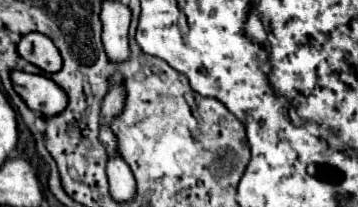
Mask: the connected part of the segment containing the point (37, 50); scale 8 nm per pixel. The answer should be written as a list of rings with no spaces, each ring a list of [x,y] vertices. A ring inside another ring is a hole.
[[[30,32],[22,36],[22,40],[18,42],[18,54],[44,72],[58,72],[62,68],[58,48],[48,36],[40,32]]]

